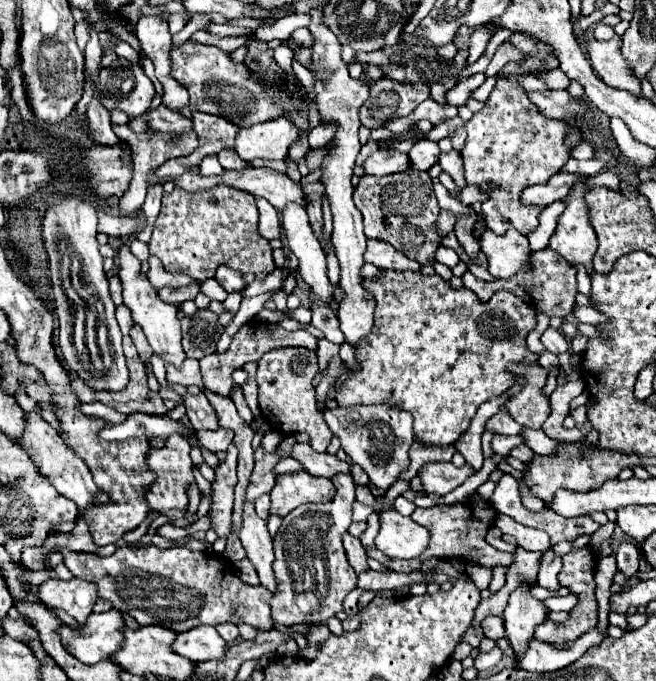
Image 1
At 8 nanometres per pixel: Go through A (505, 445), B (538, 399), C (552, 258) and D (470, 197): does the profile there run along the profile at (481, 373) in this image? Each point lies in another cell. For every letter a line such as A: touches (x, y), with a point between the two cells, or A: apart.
A: apart
B: touches (517, 362)
C: touches (498, 291)
D: apart

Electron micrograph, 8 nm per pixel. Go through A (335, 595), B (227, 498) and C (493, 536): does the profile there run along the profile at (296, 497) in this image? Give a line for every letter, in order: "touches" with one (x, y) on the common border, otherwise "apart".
A: touches (316, 502)
B: apart
C: apart

